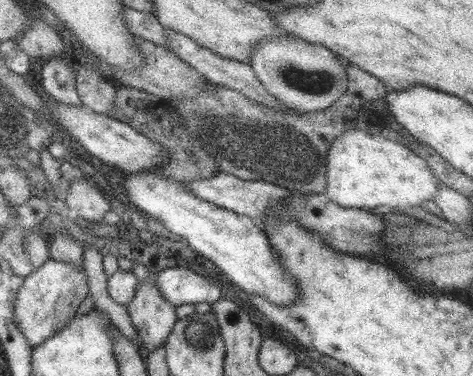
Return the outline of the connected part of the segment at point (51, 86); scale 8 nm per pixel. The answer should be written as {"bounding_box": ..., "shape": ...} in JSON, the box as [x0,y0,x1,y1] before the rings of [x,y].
{"bounding_box":[42,58,82,105],"shape":[[[61,58],[46,61],[42,68],[42,86],[53,99],[65,105],[82,105],[76,89],[75,72]]]}

